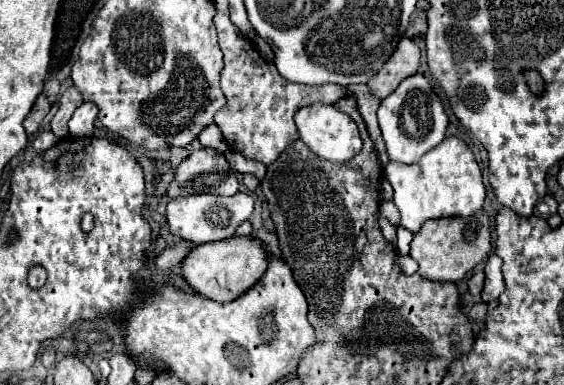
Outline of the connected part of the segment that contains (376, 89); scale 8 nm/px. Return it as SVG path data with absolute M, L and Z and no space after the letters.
M403 36L389 62L385 62L385 66L367 82L369 90L377 98L387 98L389 92L393 92L399 86L399 82L417 72L419 56L421 56L419 46L411 38Z

